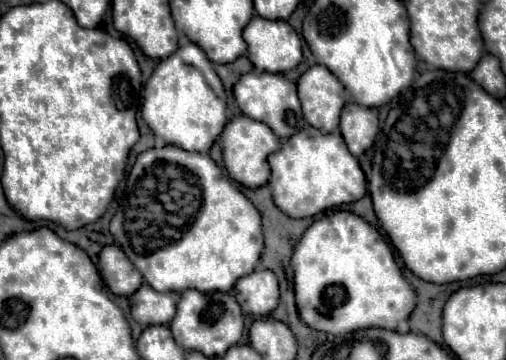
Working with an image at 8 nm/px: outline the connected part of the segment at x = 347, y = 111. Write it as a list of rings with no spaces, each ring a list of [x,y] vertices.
[[[346,103],[342,109],[340,133],[350,153],[360,157],[368,147],[372,147],[378,135],[378,111],[356,103]]]

